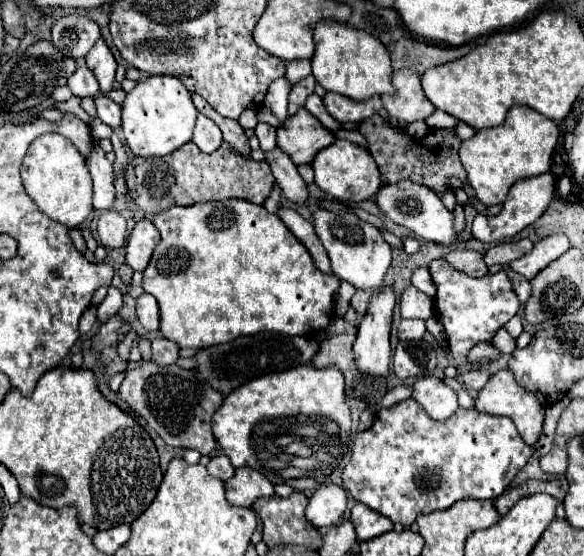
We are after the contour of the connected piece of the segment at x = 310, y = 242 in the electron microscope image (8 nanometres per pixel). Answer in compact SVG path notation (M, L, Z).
M279 207L277 215L279 215L279 219L295 233L295 237L309 249L309 253L311 253L311 257L315 259L315 263L319 265L319 269L329 273L329 271L331 271L331 267L329 267L329 257L327 257L327 251L325 251L325 247L321 245L321 241L315 237L317 233L315 233L315 229L313 229L313 223L307 221L307 219L303 219L303 217L301 217L295 209L291 209L291 207Z

